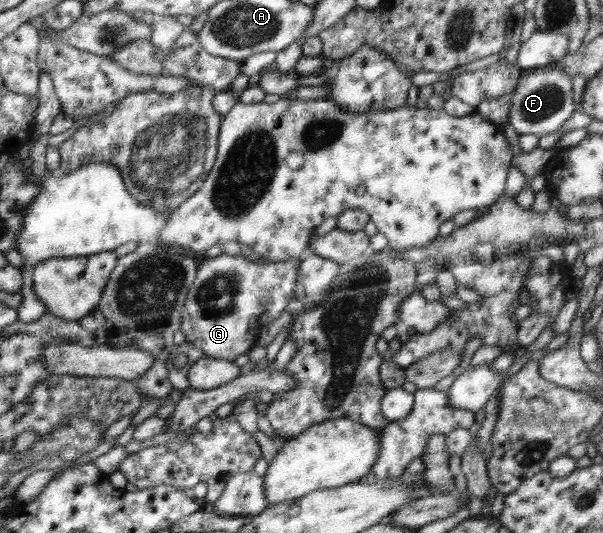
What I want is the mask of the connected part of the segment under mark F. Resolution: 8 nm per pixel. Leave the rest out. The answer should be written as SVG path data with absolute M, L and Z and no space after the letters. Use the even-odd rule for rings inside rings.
M555 66L537 67L536 69L524 69L517 86L512 90L512 102L509 110L509 122L507 126L518 135L536 135L544 137L554 135L576 110L573 97L573 81L568 73Z

